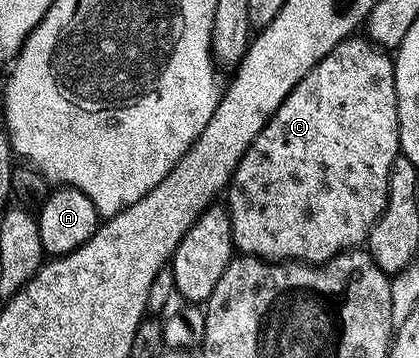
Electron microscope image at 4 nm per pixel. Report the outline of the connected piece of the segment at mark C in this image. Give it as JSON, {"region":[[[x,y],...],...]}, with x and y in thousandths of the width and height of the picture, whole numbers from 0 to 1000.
{"region":[[[859,103],[809,117],[692,254],[554,483],[549,531],[563,539],[563,567],[549,575],[549,606],[566,701],[625,704],[632,723],[656,723],[668,687],[659,617],[697,628],[699,654],[678,687],[685,718],[737,737],[771,735],[816,698],[857,690],[876,668],[912,570],[926,559],[926,494],[955,427],[955,349],[938,165]]]}

